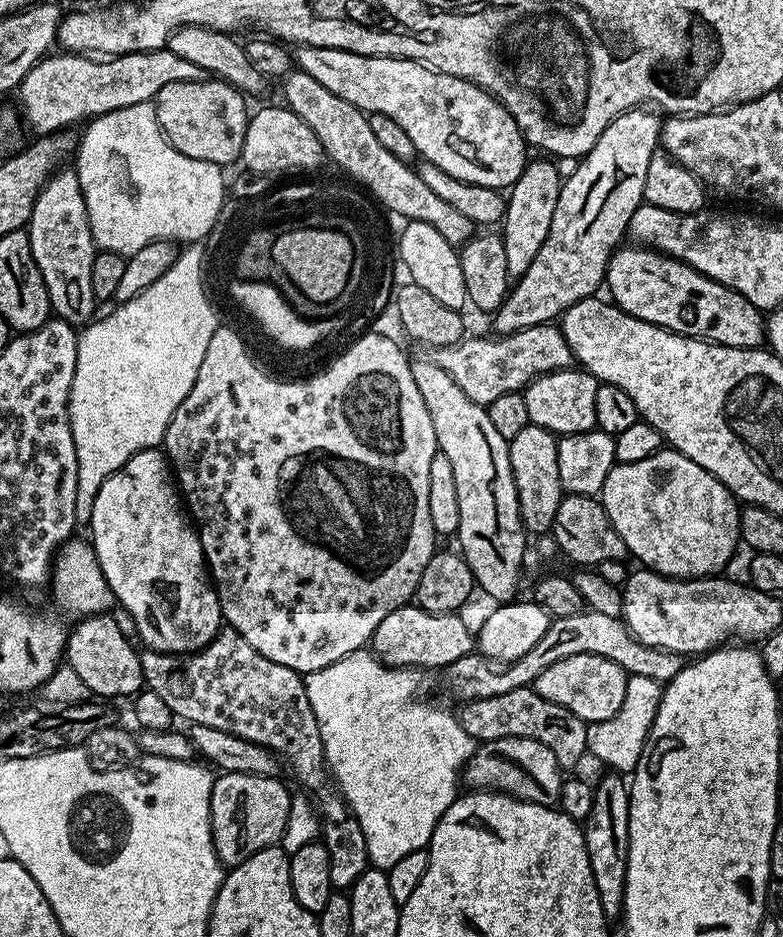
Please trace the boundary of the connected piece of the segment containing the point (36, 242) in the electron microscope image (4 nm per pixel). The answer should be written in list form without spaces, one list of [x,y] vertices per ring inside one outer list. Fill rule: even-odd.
[[[64,171],[53,172],[45,182],[34,202],[26,231],[34,262],[38,262],[38,270],[42,270],[46,282],[53,313],[68,324],[84,326],[97,315],[98,301],[91,285],[91,270],[98,249],[90,230],[80,177],[75,171]]]

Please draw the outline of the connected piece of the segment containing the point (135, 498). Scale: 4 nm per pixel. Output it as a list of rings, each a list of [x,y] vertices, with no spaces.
[[[147,448],[138,454],[134,454],[134,458],[130,458],[130,462],[123,464],[118,471],[110,474],[110,478],[106,478],[106,482],[102,482],[102,490],[98,490],[98,494],[94,498],[94,510],[92,511],[90,527],[92,527],[90,543],[96,552],[100,569],[106,578],[106,582],[110,586],[115,603],[117,605],[121,604],[121,606],[128,611],[128,616],[132,619],[132,624],[136,627],[137,634],[140,635],[141,641],[139,640],[139,643],[141,645],[144,643],[143,647],[145,649],[153,652],[191,654],[200,648],[206,647],[207,644],[214,639],[216,633],[219,632],[222,627],[220,600],[216,596],[215,587],[210,583],[210,573],[206,567],[200,533],[194,527],[193,521],[190,519],[189,513],[182,503],[182,496],[178,491],[174,473],[160,448]]]

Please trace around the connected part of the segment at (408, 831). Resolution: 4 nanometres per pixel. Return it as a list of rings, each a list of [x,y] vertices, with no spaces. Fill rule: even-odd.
[[[368,650],[346,654],[346,658],[334,662],[322,670],[309,672],[306,676],[310,710],[314,710],[314,718],[318,718],[318,730],[322,734],[324,762],[327,771],[330,773],[331,779],[332,776],[336,779],[337,786],[335,785],[335,787],[338,789],[339,795],[343,796],[344,803],[347,804],[352,815],[356,817],[358,826],[362,826],[362,834],[366,834],[368,859],[373,868],[387,870],[394,866],[394,862],[406,858],[406,854],[414,854],[414,850],[428,847],[442,814],[457,798],[456,780],[458,784],[464,765],[468,763],[469,758],[474,755],[478,747],[478,741],[460,725],[454,712],[448,708],[435,708],[428,701],[428,696],[424,693],[424,676],[425,673],[419,668],[387,668],[377,656],[373,656]]]

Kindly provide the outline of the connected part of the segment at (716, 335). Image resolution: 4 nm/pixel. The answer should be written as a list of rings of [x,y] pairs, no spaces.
[[[631,246],[617,247],[608,263],[606,292],[617,308],[629,312],[634,318],[642,318],[646,322],[656,324],[680,336],[692,336],[695,340],[707,340],[709,344],[734,346],[735,348],[759,348],[766,340],[766,316],[759,308],[755,308],[742,294],[732,288],[722,286],[710,278],[706,278],[690,265],[658,252],[655,248]]]

